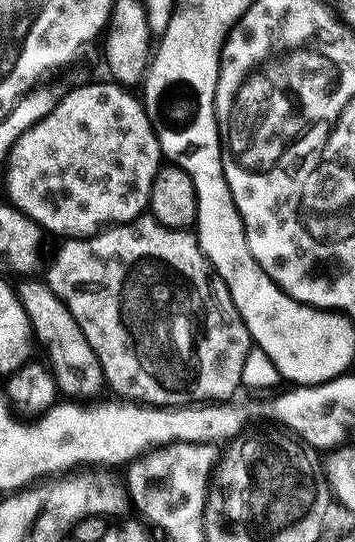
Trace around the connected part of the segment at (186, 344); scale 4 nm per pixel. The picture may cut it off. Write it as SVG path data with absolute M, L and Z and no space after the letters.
M140 216L131 222L121 222L106 227L90 238L72 238L62 243L64 246L55 254L51 267L47 270L45 281L59 299L73 312L73 320L81 324L81 332L85 332L85 340L97 352L97 360L103 369L103 381L112 390L112 395L123 400L130 400L149 406L185 406L188 404L206 404L222 402L230 399L235 389L240 389L242 368L246 354L253 347L251 333L245 328L237 308L233 304L233 296L229 296L229 288L221 276L209 264L209 260L201 252L198 237L191 230L174 230L165 228L150 216Z

